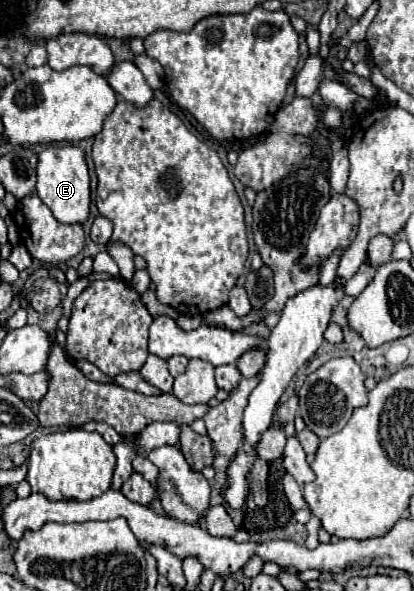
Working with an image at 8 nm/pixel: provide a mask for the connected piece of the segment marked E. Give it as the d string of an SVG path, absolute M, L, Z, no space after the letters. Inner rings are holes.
M51 145L39 153L37 163L37 195L53 211L59 223L85 223L89 217L89 173L85 163L85 153L75 145Z

